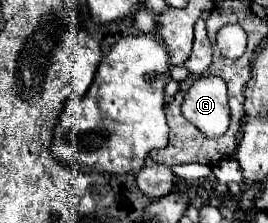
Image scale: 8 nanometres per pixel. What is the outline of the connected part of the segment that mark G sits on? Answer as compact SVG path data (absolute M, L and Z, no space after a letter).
M217 76L197 78L183 98L181 112L205 136L223 136L229 128L229 104L225 82Z

